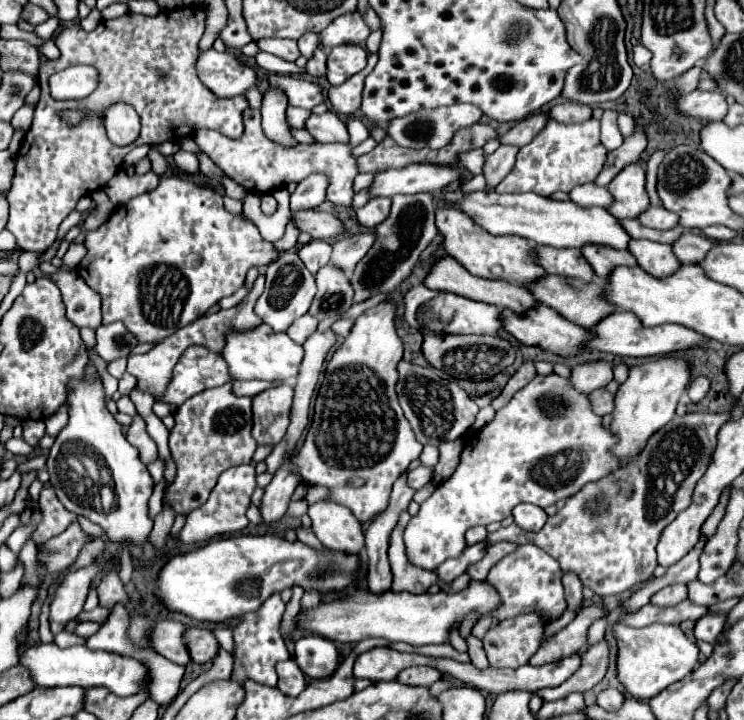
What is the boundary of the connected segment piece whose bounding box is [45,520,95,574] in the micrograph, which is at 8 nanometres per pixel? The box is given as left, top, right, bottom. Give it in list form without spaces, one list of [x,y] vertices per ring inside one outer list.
[[[77,520],[71,522],[63,534],[45,542],[45,548],[49,550],[49,556],[45,558],[45,564],[49,564],[49,572],[55,574],[69,568],[81,554],[83,546],[87,546],[91,540],[95,540],[95,536],[83,532]]]

